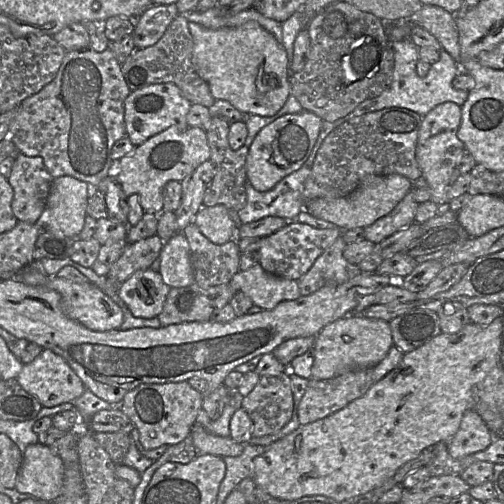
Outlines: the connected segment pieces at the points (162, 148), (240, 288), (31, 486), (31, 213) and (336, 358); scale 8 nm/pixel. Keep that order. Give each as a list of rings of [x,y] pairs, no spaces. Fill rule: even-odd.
[[[176,127],[150,137],[120,160],[121,171],[115,179],[128,197],[136,194],[144,212],[160,214],[163,210],[162,191],[168,181],[181,182],[200,164],[210,159],[206,132],[198,127],[180,131]]]
[[[259,263],[246,271],[238,271],[229,285],[235,292],[248,296],[262,310],[274,309],[280,302],[301,296],[296,280],[271,275]]]
[[[40,443],[26,447],[15,489],[22,494],[53,502],[61,493],[64,464],[48,446]]]
[[[18,154],[8,177],[13,189],[11,207],[18,221],[37,222],[46,207],[53,180],[41,157]]]
[[[348,314],[326,325],[315,337],[311,379],[326,380],[348,371],[372,367],[387,355],[393,345],[391,328],[387,321]]]

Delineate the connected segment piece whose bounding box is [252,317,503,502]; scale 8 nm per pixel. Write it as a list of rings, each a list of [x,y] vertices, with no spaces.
[[[496,318],[489,325],[479,325],[473,322],[465,325],[459,332],[454,334],[440,333],[424,345],[417,349],[404,353],[399,365],[389,372],[380,381],[374,384],[360,398],[357,398],[346,405],[341,410],[330,414],[329,416],[309,423],[300,425],[296,430],[277,440],[276,442],[265,447],[263,454],[253,459],[253,474],[254,482],[266,493],[274,498],[281,500],[296,500],[305,496],[322,495],[332,498],[336,501],[357,501],[365,494],[381,485],[387,479],[392,478],[398,469],[405,463],[413,460],[429,446],[442,441],[450,441],[460,428],[460,424],[464,414],[475,405],[475,388],[484,380],[486,375],[498,364],[501,357],[501,342],[503,332],[503,318]]]

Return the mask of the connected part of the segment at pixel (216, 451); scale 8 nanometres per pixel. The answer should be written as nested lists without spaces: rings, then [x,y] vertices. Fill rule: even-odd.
[[[196,422],[191,428],[190,435],[197,455],[210,454],[220,457],[237,457],[244,450],[244,444],[235,442],[230,437],[211,434]]]

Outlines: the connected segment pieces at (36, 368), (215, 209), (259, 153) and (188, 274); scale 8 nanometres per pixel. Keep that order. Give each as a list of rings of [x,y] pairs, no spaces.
[[[43,349],[35,360],[23,364],[16,380],[47,408],[71,403],[86,390],[69,364],[49,349]]]
[[[223,205],[201,207],[193,223],[214,244],[221,245],[235,239],[237,226]]]
[[[307,110],[283,115],[263,127],[251,143],[246,158],[246,174],[250,185],[259,192],[266,192],[298,170],[308,159],[321,127],[322,119]]]
[[[181,232],[163,242],[159,262],[159,273],[170,288],[188,287],[195,282],[189,244]]]

